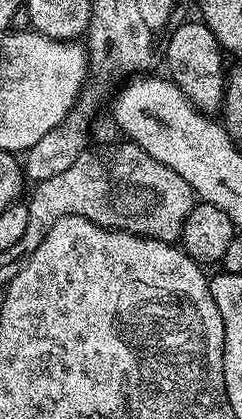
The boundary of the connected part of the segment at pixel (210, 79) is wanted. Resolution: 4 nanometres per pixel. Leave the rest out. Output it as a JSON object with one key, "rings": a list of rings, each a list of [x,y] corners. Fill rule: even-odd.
{"rings":[[[184,20],[179,24],[165,42],[165,65],[170,80],[175,82],[184,95],[192,101],[202,113],[208,115],[222,110],[223,86],[225,84],[225,68],[223,69],[224,50],[219,40],[209,31],[202,20]],[[215,109],[215,110],[214,110]]]}

